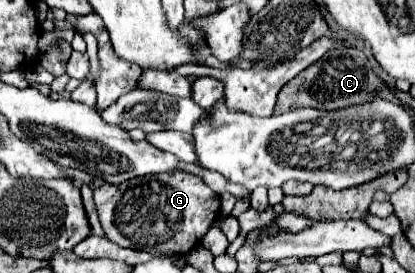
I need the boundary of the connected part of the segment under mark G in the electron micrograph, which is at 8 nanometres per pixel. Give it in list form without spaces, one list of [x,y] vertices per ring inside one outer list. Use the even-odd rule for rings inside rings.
[[[162,173],[130,179],[120,185],[94,189],[94,203],[108,241],[152,255],[186,255],[220,217],[220,197],[198,177],[188,173]]]

